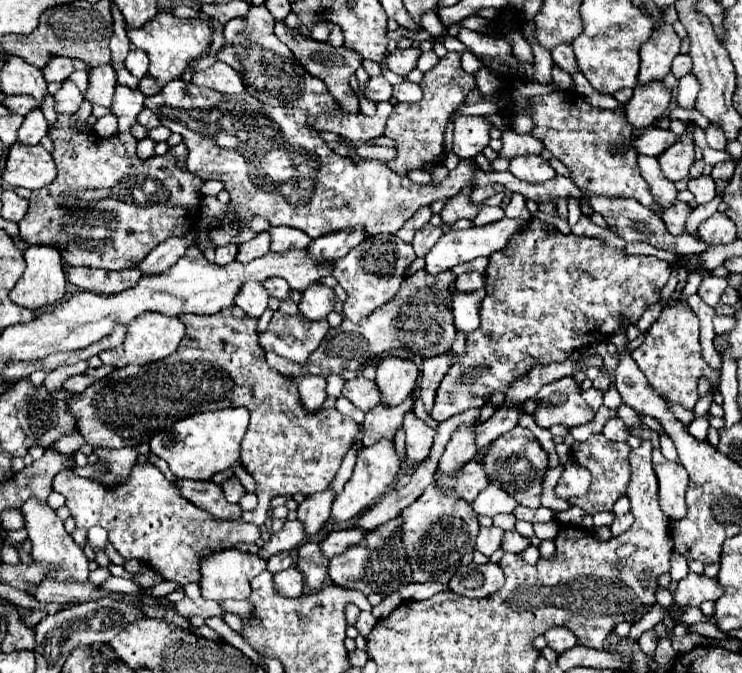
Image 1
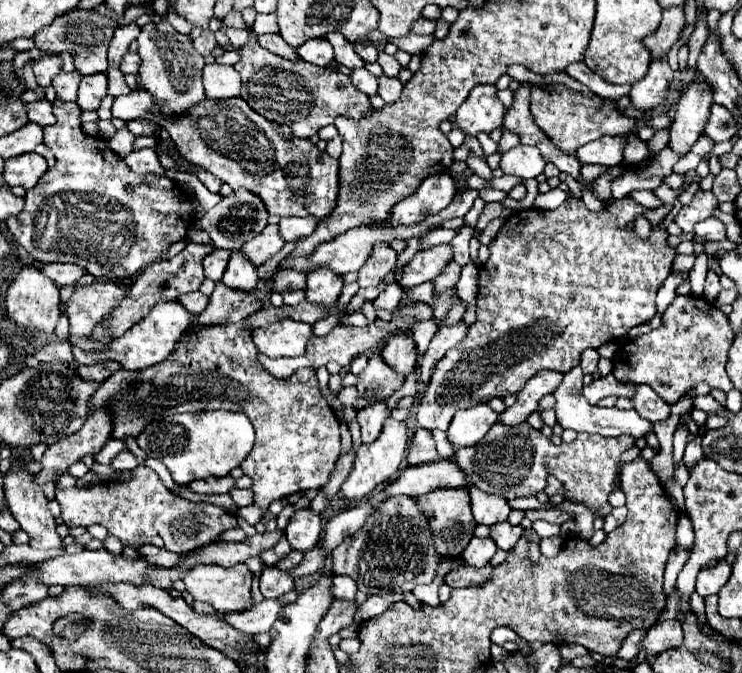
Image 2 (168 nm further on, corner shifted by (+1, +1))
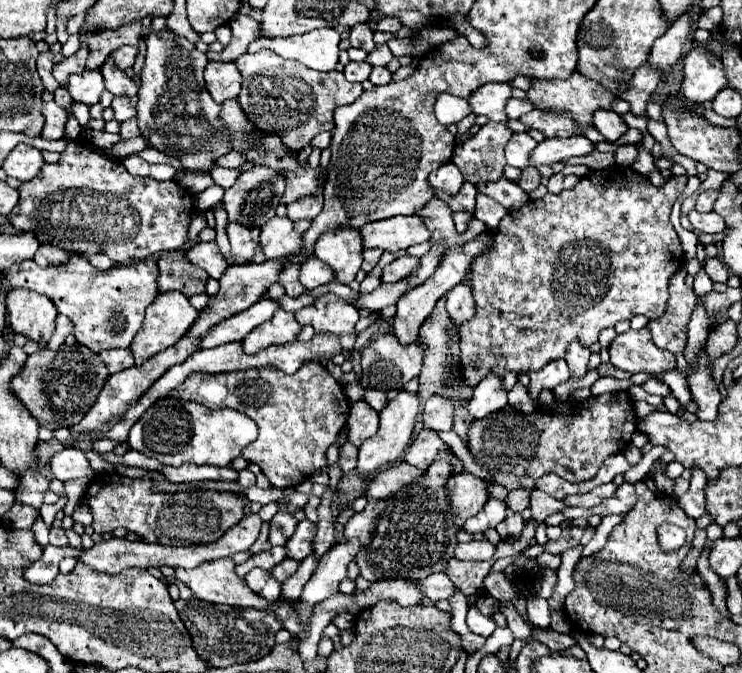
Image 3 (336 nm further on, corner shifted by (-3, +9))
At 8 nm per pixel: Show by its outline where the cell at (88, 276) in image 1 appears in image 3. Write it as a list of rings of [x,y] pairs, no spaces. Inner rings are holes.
[[[41,244],[39,250],[35,252],[33,260],[39,264],[39,266],[59,266],[59,264],[65,264],[67,260],[67,252],[61,250],[59,246],[55,244]]]

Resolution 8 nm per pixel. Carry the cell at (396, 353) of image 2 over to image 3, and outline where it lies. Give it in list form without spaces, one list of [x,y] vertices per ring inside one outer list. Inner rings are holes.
[[[485,230],[485,232],[479,234],[477,238],[469,240],[467,244],[463,244],[461,248],[453,248],[453,252],[447,252],[447,254],[441,258],[441,262],[439,262],[439,266],[437,266],[437,272],[433,272],[433,276],[429,276],[429,280],[425,280],[425,284],[417,286],[417,288],[413,288],[413,290],[409,290],[409,292],[405,292],[405,294],[399,298],[399,302],[397,302],[397,314],[395,314],[395,318],[393,318],[393,320],[395,320],[395,322],[393,322],[393,334],[399,338],[399,342],[411,344],[411,342],[417,340],[417,336],[419,336],[419,326],[421,326],[423,320],[433,312],[437,300],[439,300],[441,296],[445,296],[455,284],[463,282],[463,278],[465,278],[465,274],[467,274],[467,270],[469,270],[473,258],[475,258],[477,254],[485,252],[485,248],[487,248],[489,244],[491,244],[491,230]]]

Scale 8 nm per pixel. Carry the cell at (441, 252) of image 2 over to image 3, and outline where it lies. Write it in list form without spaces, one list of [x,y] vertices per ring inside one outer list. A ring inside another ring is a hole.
[[[403,256],[403,258],[397,258],[393,260],[391,264],[387,264],[381,272],[381,282],[385,284],[391,284],[391,282],[399,282],[401,278],[405,278],[409,272],[413,272],[419,264],[419,258],[413,258],[413,256]]]

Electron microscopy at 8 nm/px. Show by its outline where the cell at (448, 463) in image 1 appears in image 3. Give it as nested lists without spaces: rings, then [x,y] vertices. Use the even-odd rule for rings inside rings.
[[[489,374],[481,384],[477,384],[473,398],[467,406],[473,420],[489,416],[507,406],[507,390],[503,388],[503,380],[497,374]]]

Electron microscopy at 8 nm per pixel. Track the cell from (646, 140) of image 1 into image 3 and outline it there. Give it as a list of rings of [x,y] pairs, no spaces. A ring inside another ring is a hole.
[[[585,136],[571,138],[545,138],[537,144],[537,148],[529,154],[529,166],[551,166],[555,162],[563,162],[571,156],[585,156],[593,152],[593,142]]]

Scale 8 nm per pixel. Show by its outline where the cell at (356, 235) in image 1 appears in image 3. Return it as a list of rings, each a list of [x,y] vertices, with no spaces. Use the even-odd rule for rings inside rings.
[[[449,162],[449,164],[443,164],[441,168],[437,168],[437,172],[431,172],[429,184],[435,190],[443,190],[447,194],[457,194],[459,188],[463,186],[463,178],[461,178],[459,168],[453,162]]]

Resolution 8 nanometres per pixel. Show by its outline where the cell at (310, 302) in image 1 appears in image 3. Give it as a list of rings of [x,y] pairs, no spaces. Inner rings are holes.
[[[337,228],[317,238],[313,254],[335,270],[335,280],[349,284],[363,264],[361,234],[355,228]]]

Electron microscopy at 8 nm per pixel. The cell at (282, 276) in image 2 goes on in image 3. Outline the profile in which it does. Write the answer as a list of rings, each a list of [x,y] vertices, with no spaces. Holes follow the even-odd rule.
[[[313,256],[313,258],[309,258],[301,264],[301,284],[305,288],[313,290],[313,288],[329,284],[329,282],[335,282],[333,280],[333,270],[325,262],[321,262]]]

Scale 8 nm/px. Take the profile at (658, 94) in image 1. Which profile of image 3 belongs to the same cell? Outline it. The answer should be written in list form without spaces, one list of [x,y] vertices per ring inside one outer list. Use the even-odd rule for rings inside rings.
[[[685,12],[683,16],[679,16],[667,28],[667,32],[655,40],[653,50],[649,54],[649,64],[659,66],[661,70],[669,70],[669,66],[673,66],[681,56],[683,44],[691,32],[691,22],[693,22],[691,12]]]

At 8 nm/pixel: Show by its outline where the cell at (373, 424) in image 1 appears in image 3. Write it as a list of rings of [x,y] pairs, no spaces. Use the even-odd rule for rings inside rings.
[[[363,400],[353,402],[351,412],[349,412],[349,420],[347,420],[347,428],[349,428],[349,442],[359,448],[363,444],[363,440],[367,440],[367,438],[377,434],[379,412],[375,412]]]

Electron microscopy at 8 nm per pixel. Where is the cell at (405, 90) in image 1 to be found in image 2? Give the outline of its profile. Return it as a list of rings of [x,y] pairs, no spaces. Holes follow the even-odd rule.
[[[387,76],[379,78],[379,96],[385,102],[397,102],[401,98],[401,92],[403,92],[403,82],[399,78],[387,78]]]

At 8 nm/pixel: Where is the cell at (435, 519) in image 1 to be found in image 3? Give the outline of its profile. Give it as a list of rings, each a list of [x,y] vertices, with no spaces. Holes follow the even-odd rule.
[[[467,472],[451,474],[447,484],[453,484],[453,514],[457,528],[461,528],[463,522],[477,514],[489,500],[487,484]]]

